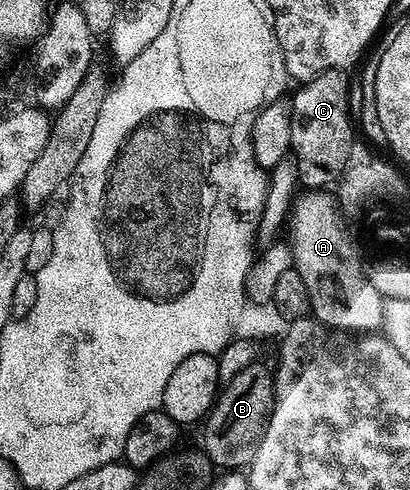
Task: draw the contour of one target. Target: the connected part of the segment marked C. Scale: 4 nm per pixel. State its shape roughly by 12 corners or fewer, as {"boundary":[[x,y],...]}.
{"boundary":[[321,72],[289,97],[303,189],[333,185],[355,151],[352,84]]}

